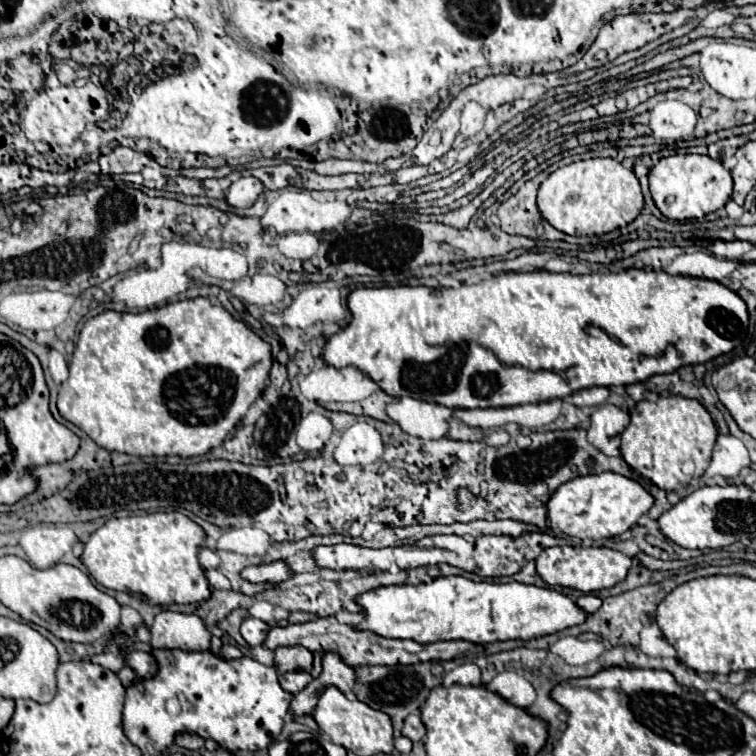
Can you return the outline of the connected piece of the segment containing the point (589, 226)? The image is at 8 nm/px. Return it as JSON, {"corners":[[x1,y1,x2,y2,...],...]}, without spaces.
{"corners":[[591,158,573,162,549,174,539,186,537,206,543,218,571,236,601,236,633,222,643,208,639,180,613,158]]}

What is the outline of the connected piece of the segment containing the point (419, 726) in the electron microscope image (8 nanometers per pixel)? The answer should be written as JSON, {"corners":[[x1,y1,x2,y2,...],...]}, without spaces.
{"corners":[[409,714,409,716,405,718,405,726,403,726,401,734,407,736,407,738,411,738,413,742,423,740,423,738,425,738,425,724,423,724,421,716,417,716,417,714]]}

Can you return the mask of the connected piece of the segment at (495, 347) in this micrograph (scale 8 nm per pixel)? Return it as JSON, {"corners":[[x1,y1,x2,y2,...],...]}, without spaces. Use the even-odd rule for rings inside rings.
{"corners":[[625,270,625,272,609,272,609,274,551,274,551,272,509,272,499,274,489,280,481,280,479,284,463,284,459,290,441,288,431,290,425,286,409,288,409,286,385,286,385,288,357,288,349,294,349,310,351,310,351,324,341,332,329,336,329,342,323,348,323,360,335,368,343,366,357,366,367,376,371,376,387,394,391,396,411,396,425,402,437,402,451,410,465,408,505,408,505,406,519,406,519,404,539,404,555,398,567,398,569,394,591,388,591,386,627,386,635,382,643,382,655,374,671,374,687,364,705,364,721,354,731,352,739,346,747,334,749,316,747,306,733,292,721,282,715,280,697,280,691,276,671,276,667,272,647,272,647,270],[373,316,379,316,379,322,373,322]]}

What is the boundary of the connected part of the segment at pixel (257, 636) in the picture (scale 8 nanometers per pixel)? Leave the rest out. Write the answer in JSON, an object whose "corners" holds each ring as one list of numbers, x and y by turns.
{"corners":[[247,618,243,620,241,624,241,636,245,638,245,642,249,646,261,646,265,642,265,636,269,632,269,624,263,622,263,620,257,620,257,618]]}

